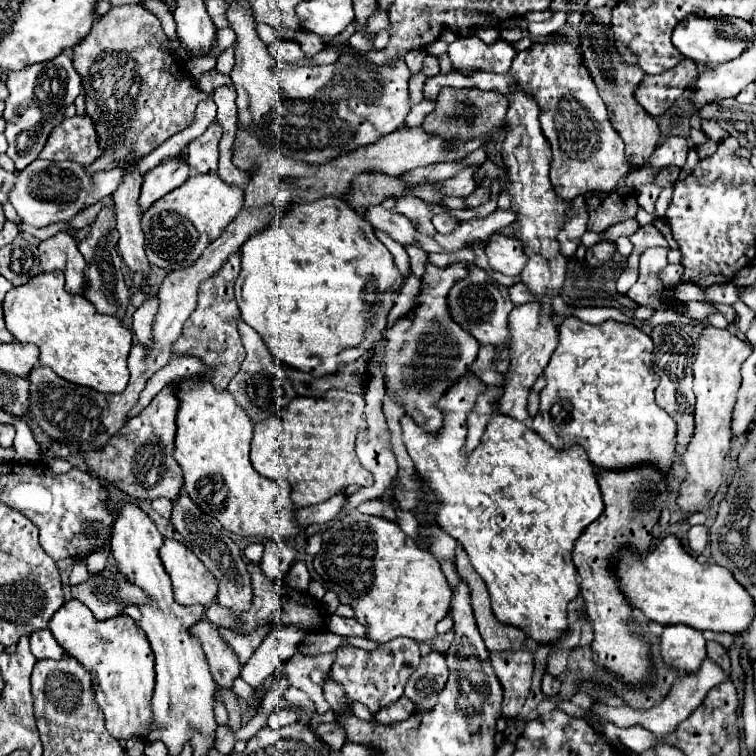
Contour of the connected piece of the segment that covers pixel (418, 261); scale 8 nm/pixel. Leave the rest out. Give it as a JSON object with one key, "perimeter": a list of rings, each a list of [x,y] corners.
{"perimeter":[[[407,246],[407,254],[409,254],[409,262],[411,262],[411,270],[417,278],[421,278],[421,274],[425,272],[425,262],[427,262],[427,252],[421,250],[419,246]]]}

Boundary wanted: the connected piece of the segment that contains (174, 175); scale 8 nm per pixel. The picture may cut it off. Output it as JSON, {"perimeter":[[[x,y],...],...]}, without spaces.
{"perimeter":[[[169,158],[161,162],[159,166],[155,166],[153,170],[149,170],[143,176],[143,186],[141,186],[141,196],[139,196],[141,212],[149,210],[159,198],[179,188],[189,176],[191,176],[191,168],[181,158]]]}

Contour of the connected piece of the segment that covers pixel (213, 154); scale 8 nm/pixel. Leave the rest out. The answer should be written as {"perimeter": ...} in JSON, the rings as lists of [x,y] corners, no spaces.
{"perimeter":[[[213,122],[203,136],[195,138],[189,142],[187,154],[189,154],[189,164],[193,172],[199,174],[215,174],[217,172],[217,162],[219,162],[219,138],[221,138],[221,126]]]}

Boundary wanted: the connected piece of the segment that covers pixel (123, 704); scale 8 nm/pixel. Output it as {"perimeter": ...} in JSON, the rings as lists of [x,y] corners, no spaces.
{"perimeter":[[[67,600],[49,620],[49,630],[59,646],[91,672],[95,700],[101,704],[109,734],[117,740],[129,740],[135,736],[147,738],[151,732],[151,692],[155,688],[155,670],[151,648],[147,648],[143,632],[135,628],[135,620],[127,614],[97,620],[83,602]]]}

